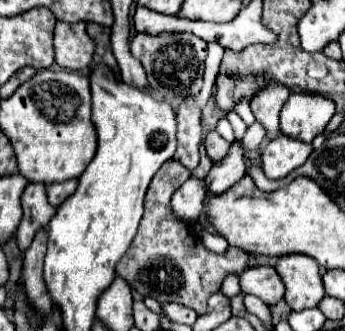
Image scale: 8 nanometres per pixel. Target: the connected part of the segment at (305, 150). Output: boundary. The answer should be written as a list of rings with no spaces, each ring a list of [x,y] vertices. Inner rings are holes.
[[[281,135],[263,147],[263,153],[261,153],[263,173],[269,179],[285,177],[289,171],[301,167],[307,161],[311,151],[313,151],[311,145],[289,139],[287,135]]]

